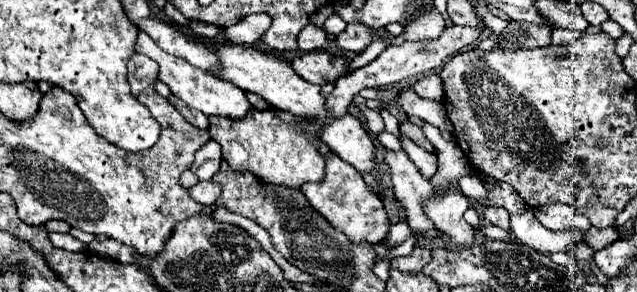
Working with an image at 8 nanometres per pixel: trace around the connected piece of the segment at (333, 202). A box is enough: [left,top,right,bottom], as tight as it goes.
[300,154,388,244]

